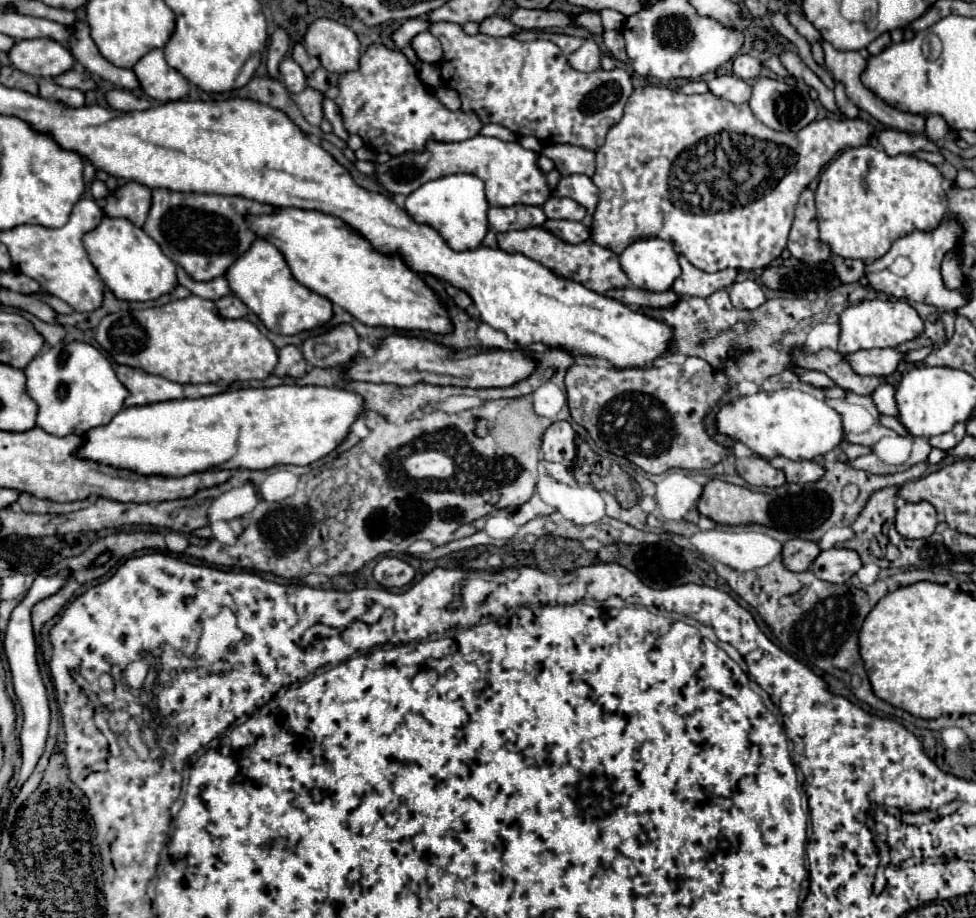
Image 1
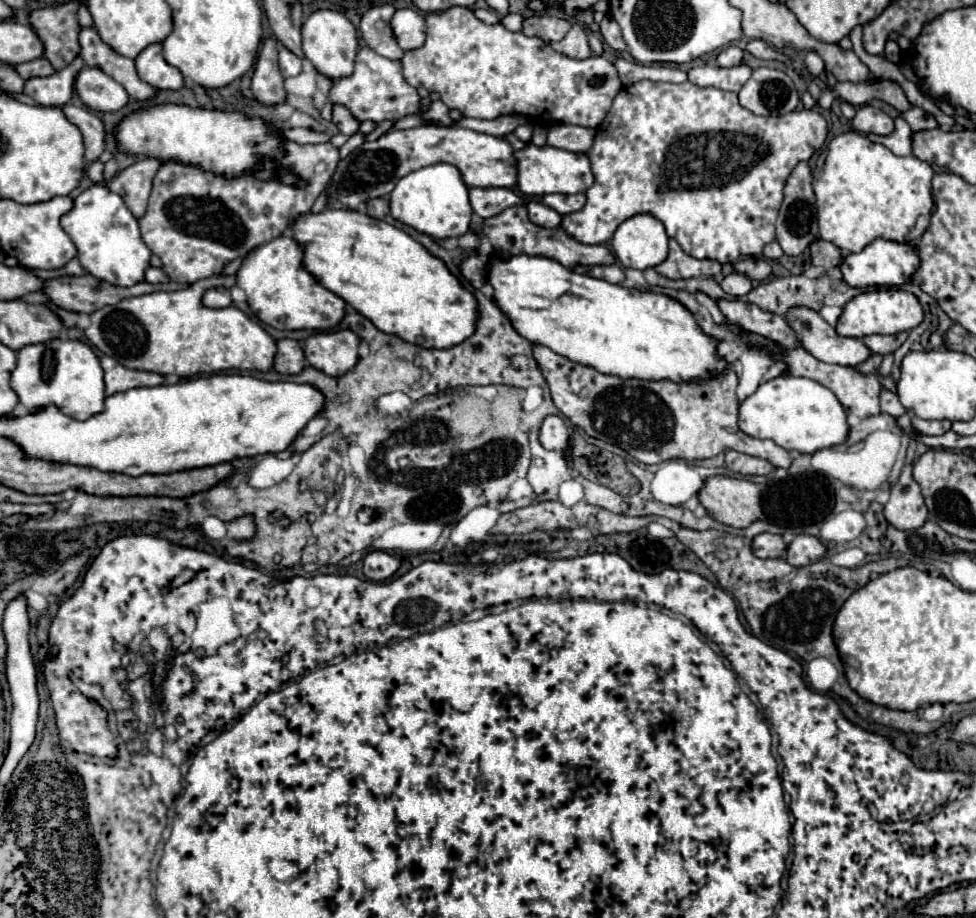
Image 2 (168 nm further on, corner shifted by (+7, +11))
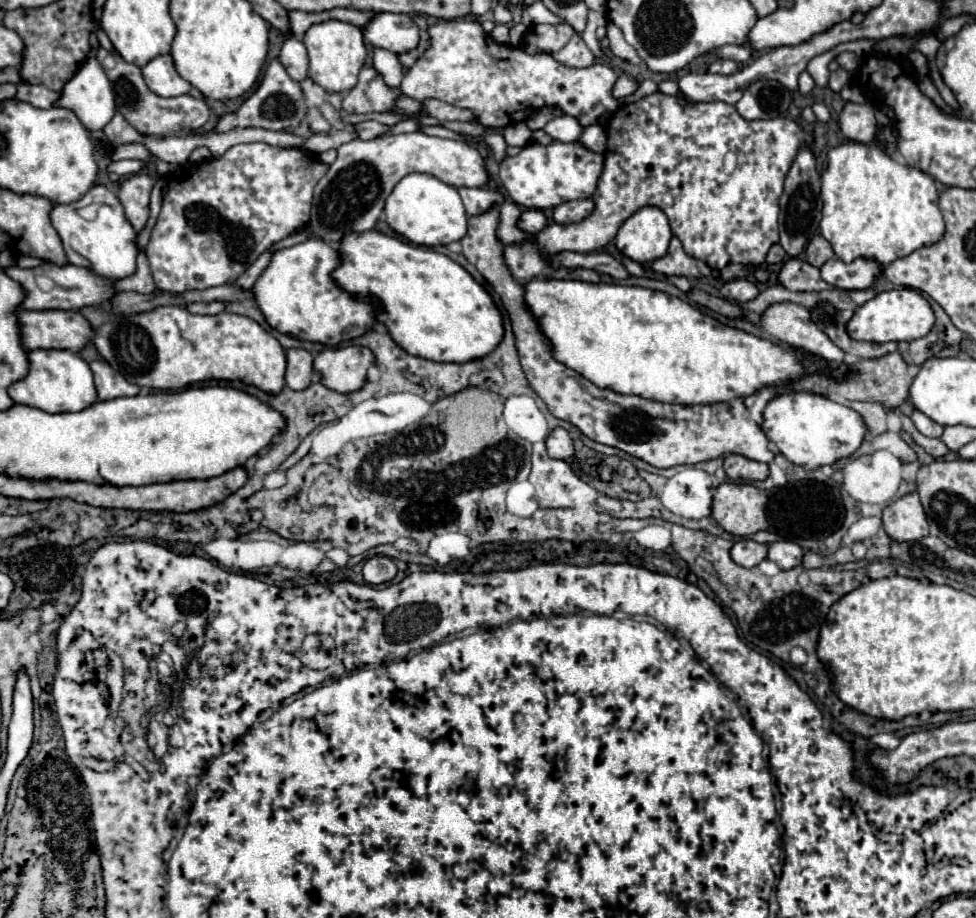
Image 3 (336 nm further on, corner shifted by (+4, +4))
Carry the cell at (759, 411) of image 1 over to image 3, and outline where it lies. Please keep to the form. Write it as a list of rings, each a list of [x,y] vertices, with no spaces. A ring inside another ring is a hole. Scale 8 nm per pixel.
[[[806,391],[776,395],[766,405],[760,427],[788,461],[802,467],[806,465],[806,469],[832,465],[834,461],[852,455],[864,439],[864,421],[856,415],[856,411]]]

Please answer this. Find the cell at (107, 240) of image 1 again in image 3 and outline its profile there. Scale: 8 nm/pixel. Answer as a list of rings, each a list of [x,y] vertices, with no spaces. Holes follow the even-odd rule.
[[[96,185],[92,187],[80,201],[70,205],[54,205],[50,213],[52,225],[58,231],[68,261],[78,267],[86,267],[92,273],[106,277],[106,279],[124,279],[136,273],[136,257],[138,257],[138,243],[136,231],[124,215],[124,207],[120,205],[118,197],[110,193],[106,187]],[[96,203],[98,213],[94,219],[84,219],[80,215],[80,207],[88,207]]]

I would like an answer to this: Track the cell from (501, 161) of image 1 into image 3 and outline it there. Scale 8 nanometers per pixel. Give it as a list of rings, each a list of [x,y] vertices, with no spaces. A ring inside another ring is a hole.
[[[418,131],[382,135],[372,141],[354,139],[338,149],[336,161],[316,185],[308,227],[330,245],[338,243],[350,231],[360,233],[374,229],[380,213],[384,211],[386,197],[392,193],[396,183],[410,173],[436,175],[452,187],[486,187],[490,179],[484,157],[464,141],[430,137]]]

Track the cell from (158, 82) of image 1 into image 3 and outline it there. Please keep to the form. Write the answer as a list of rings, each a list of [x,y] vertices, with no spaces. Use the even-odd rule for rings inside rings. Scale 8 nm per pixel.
[[[158,55],[142,67],[142,77],[148,89],[160,97],[178,97],[190,93],[192,85],[182,79],[172,63],[170,55]]]

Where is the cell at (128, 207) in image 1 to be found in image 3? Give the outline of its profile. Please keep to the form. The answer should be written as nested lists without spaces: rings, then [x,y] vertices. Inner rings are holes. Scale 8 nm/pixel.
[[[136,173],[120,185],[118,199],[124,205],[128,221],[136,231],[140,231],[148,221],[148,203],[154,183],[156,183],[156,175]]]

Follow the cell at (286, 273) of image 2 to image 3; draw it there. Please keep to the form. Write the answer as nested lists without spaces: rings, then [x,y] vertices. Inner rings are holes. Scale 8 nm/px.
[[[308,239],[294,247],[276,251],[252,287],[252,295],[268,325],[284,335],[330,347],[364,335],[364,331],[368,331],[376,321],[378,305],[374,299],[360,301],[338,289],[330,277],[336,267],[338,251],[324,241]]]

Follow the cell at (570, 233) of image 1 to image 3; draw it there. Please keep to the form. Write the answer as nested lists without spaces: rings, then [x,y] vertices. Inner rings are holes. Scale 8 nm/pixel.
[[[524,209],[524,215],[520,215],[520,227],[524,227],[524,231],[536,235],[548,227],[548,219],[540,209]]]

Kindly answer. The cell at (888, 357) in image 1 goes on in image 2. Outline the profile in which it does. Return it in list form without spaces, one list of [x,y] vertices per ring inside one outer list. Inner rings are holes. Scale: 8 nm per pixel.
[[[789,308],[789,312],[785,312],[783,316],[787,320],[787,324],[793,328],[793,332],[797,334],[799,344],[803,342],[803,348],[819,358],[821,362],[831,362],[831,364],[843,364],[843,366],[857,366],[863,360],[867,360],[871,356],[871,350],[859,340],[859,338],[843,338],[835,332],[835,328],[831,328],[821,316],[819,312],[811,310],[811,308]]]

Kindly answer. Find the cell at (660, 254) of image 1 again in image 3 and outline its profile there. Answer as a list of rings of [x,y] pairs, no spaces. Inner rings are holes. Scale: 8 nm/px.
[[[644,207],[618,229],[614,243],[628,259],[648,265],[666,255],[670,239],[672,231],[666,215],[656,207]]]

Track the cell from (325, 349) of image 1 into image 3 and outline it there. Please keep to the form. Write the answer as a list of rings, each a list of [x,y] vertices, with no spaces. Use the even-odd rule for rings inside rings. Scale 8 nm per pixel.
[[[348,345],[324,349],[314,357],[314,371],[324,387],[340,393],[358,391],[366,383],[366,371],[374,363],[368,347]]]

